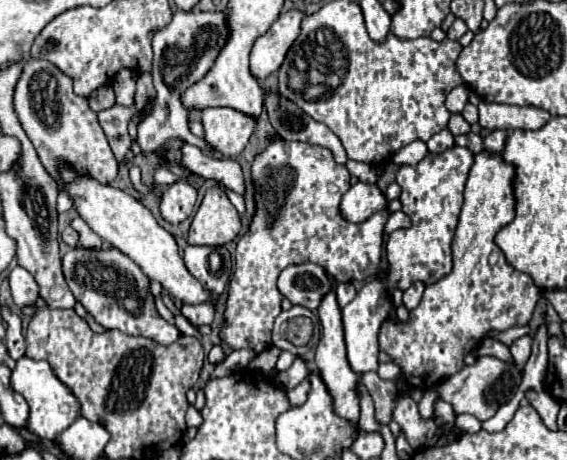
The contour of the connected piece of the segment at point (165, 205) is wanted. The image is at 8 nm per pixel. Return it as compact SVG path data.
M176 182L164 190L160 200L160 214L166 222L180 224L192 214L194 202L196 202L196 190L190 184Z

